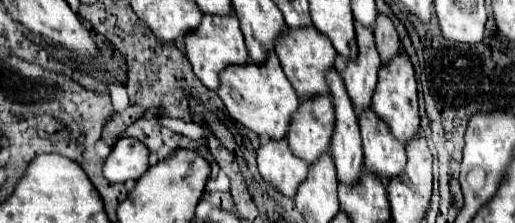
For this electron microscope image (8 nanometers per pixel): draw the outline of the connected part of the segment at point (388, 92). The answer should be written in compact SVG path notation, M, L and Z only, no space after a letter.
M403 50L393 60L389 60L387 64L381 66L379 82L377 82L377 88L373 94L373 110L379 114L379 118L383 118L389 124L393 136L397 136L397 140L401 144L407 144L409 138L417 136L417 132L419 132L417 80L415 80L411 58Z

